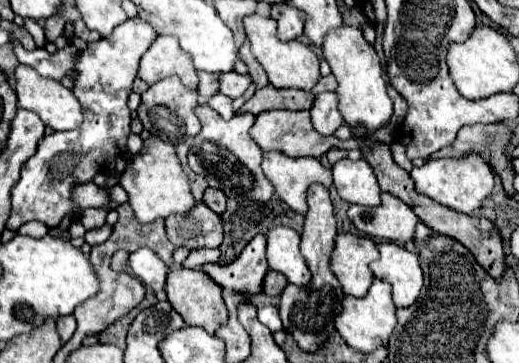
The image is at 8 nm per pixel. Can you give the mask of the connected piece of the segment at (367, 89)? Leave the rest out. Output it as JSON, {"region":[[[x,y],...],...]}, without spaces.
{"region":[[[343,25],[343,29],[333,29],[333,33],[325,35],[325,41],[321,45],[323,57],[331,67],[331,73],[337,79],[337,101],[341,105],[341,115],[349,127],[355,127],[357,123],[365,123],[365,129],[369,133],[377,131],[383,123],[387,123],[393,115],[393,105],[387,95],[387,85],[383,79],[381,61],[375,53],[375,49],[365,41],[361,29]]]}

